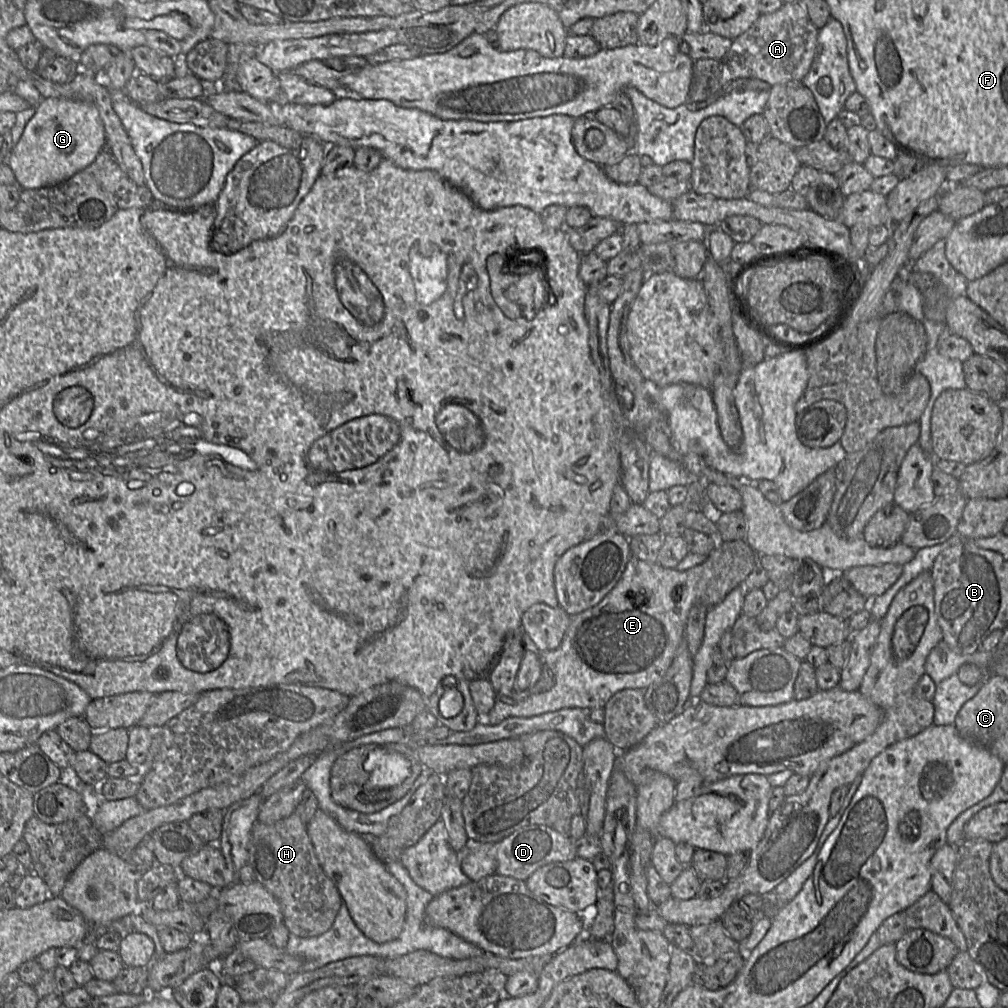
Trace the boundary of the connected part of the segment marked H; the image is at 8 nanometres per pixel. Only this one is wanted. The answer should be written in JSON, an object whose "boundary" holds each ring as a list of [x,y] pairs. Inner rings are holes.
{"boundary":[[[295,812],[271,825],[259,821],[254,823],[248,842],[248,864],[254,871],[256,881],[278,900],[283,923],[290,934],[310,938],[330,929],[343,902],[342,897],[323,871],[306,824]]]}

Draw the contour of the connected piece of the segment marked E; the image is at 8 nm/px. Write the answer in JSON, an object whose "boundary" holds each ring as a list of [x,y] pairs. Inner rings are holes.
{"boundary":[[[745,540],[719,542],[706,560],[685,571],[665,568],[631,556],[615,587],[595,606],[570,616],[570,624],[560,646],[540,652],[541,675],[531,687],[509,694],[497,694],[493,708],[479,721],[497,725],[509,717],[533,717],[565,708],[592,710],[603,708],[608,700],[624,689],[645,690],[668,670],[684,639],[690,609],[696,604],[707,608],[719,604],[759,565],[759,555]]]}

